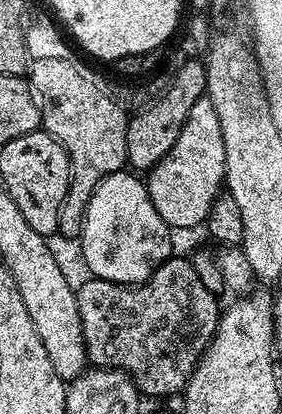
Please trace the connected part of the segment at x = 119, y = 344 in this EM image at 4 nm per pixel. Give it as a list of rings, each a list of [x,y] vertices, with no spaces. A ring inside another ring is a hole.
[[[170,257],[165,260],[163,265],[159,265],[154,271],[150,279],[146,279],[144,283],[130,285],[127,283],[112,283],[106,279],[96,277],[86,278],[86,283],[82,287],[76,288],[77,304],[79,305],[79,321],[83,325],[83,341],[85,342],[85,354],[88,362],[93,367],[116,367],[126,372],[133,384],[142,396],[148,395],[173,395],[184,392],[185,384],[189,382],[191,373],[196,369],[197,362],[201,360],[201,355],[207,349],[207,345],[211,341],[211,337],[217,328],[217,320],[219,318],[219,302],[218,296],[211,293],[211,289],[203,286],[203,281],[199,281],[199,273],[195,273],[192,262],[188,258],[177,259],[178,257]]]

